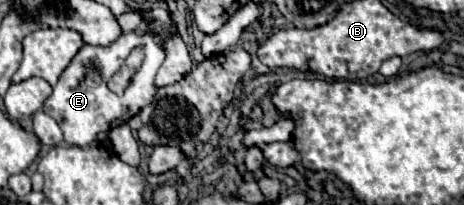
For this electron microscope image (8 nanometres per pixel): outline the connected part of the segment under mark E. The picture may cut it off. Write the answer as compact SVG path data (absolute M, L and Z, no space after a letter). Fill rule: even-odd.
M126 32L110 46L102 48L102 46L88 46L86 44L84 48L80 48L80 52L74 56L70 66L62 72L58 84L54 86L52 96L42 106L42 110L58 122L58 126L64 132L64 140L68 144L86 148L86 146L90 146L90 142L94 142L98 132L112 130L120 124L126 124L146 104L154 102L154 96L158 94L158 86L154 84L154 76L156 76L158 68L162 66L164 58L166 58L164 44L166 44L168 38L170 36L166 32L156 32L156 34ZM134 44L144 46L142 66L130 78L128 88L122 94L114 94L106 88L106 82L112 74L116 74L122 68L124 60L128 58L130 50L134 48Z

